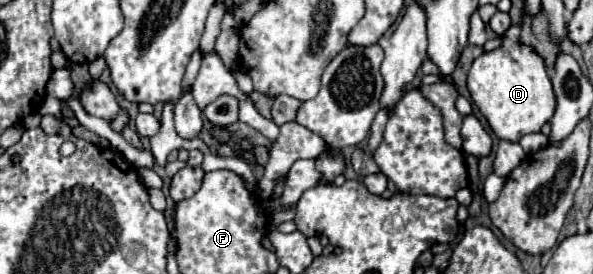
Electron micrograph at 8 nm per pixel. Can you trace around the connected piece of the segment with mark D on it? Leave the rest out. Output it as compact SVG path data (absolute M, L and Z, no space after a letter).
M511 26L503 34L499 48L481 54L473 62L467 78L471 98L493 132L501 140L511 142L519 142L525 134L539 132L555 112L555 94L545 70L545 60L531 46L519 42L519 30L519 26Z

